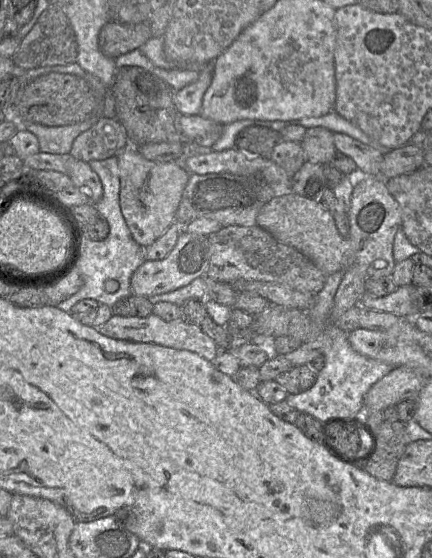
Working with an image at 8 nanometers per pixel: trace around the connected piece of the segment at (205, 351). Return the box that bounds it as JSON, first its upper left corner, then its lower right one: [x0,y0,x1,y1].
[95,314,220,361]

